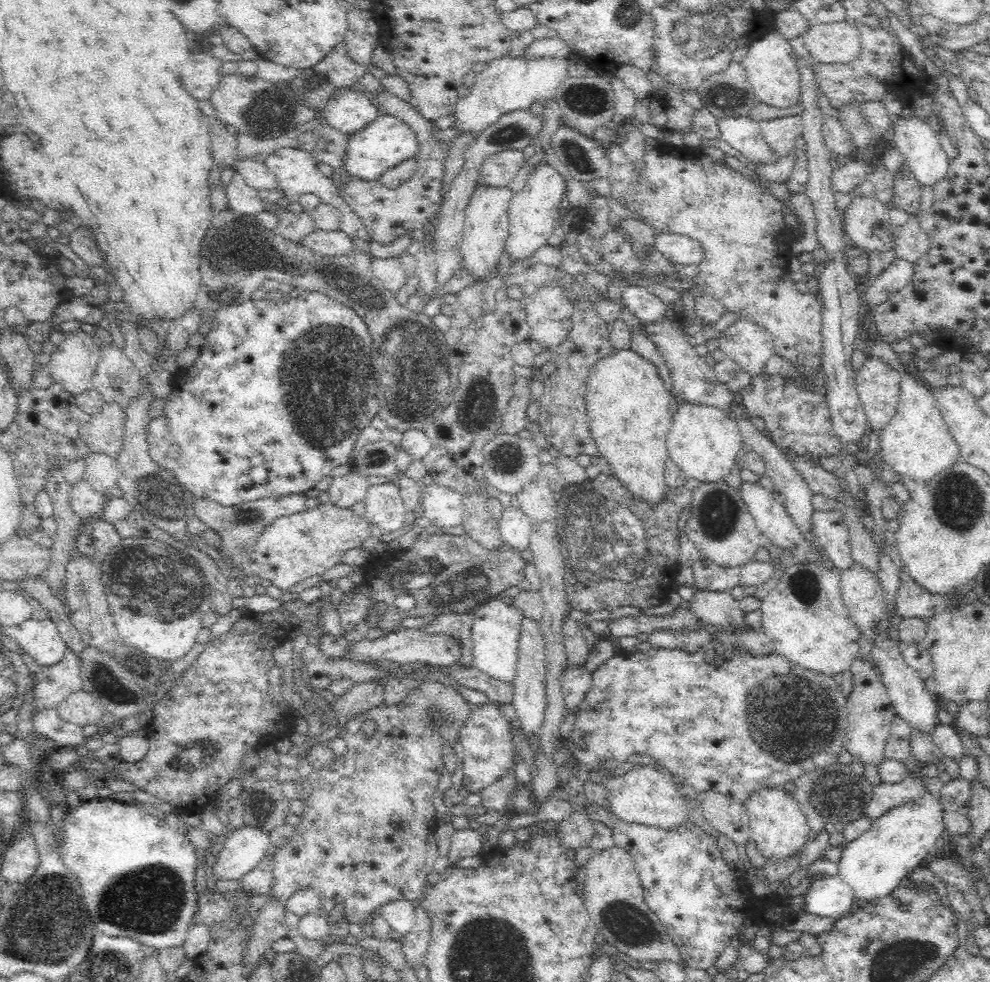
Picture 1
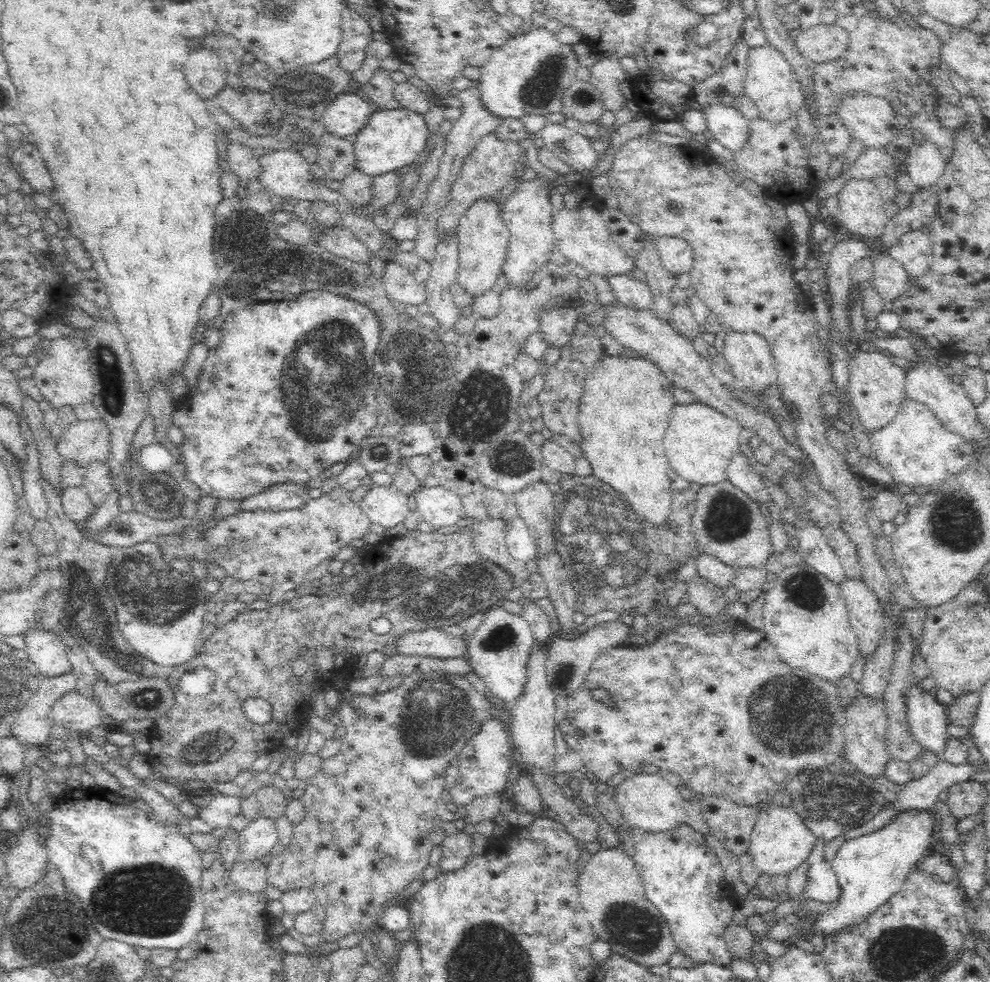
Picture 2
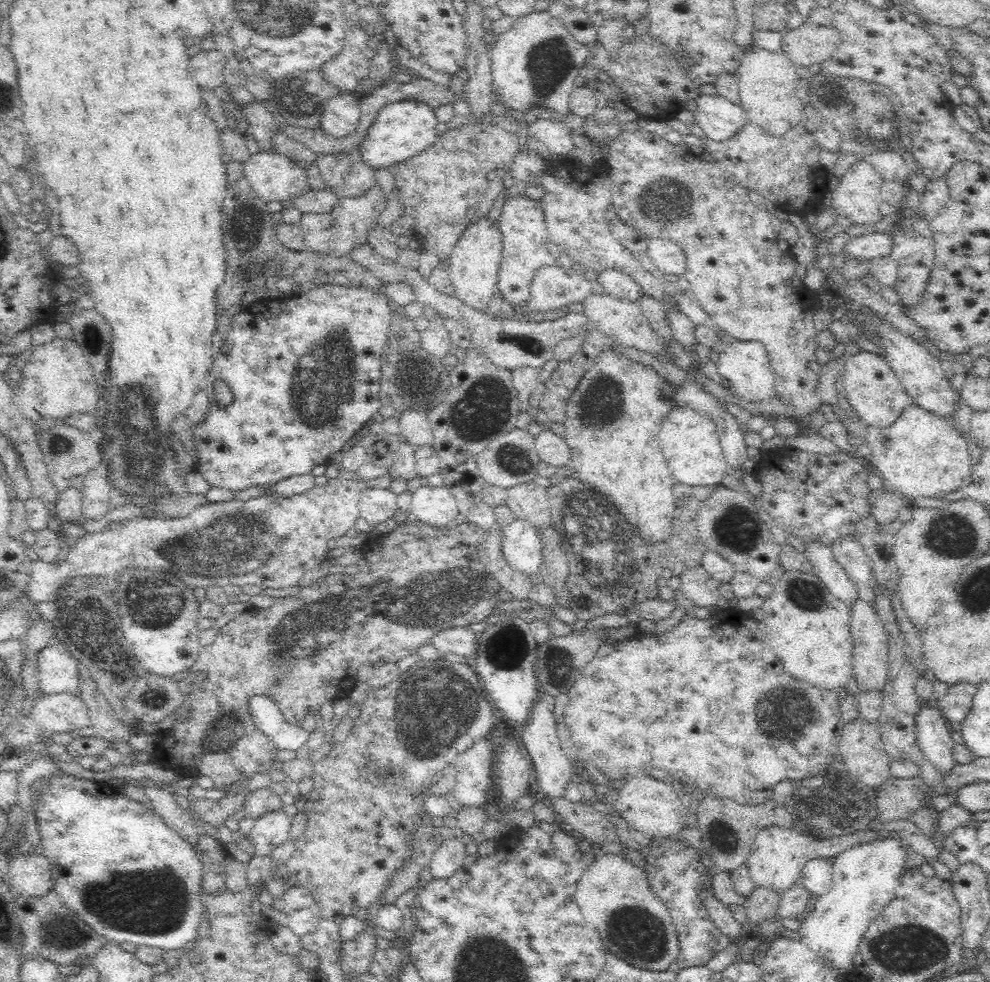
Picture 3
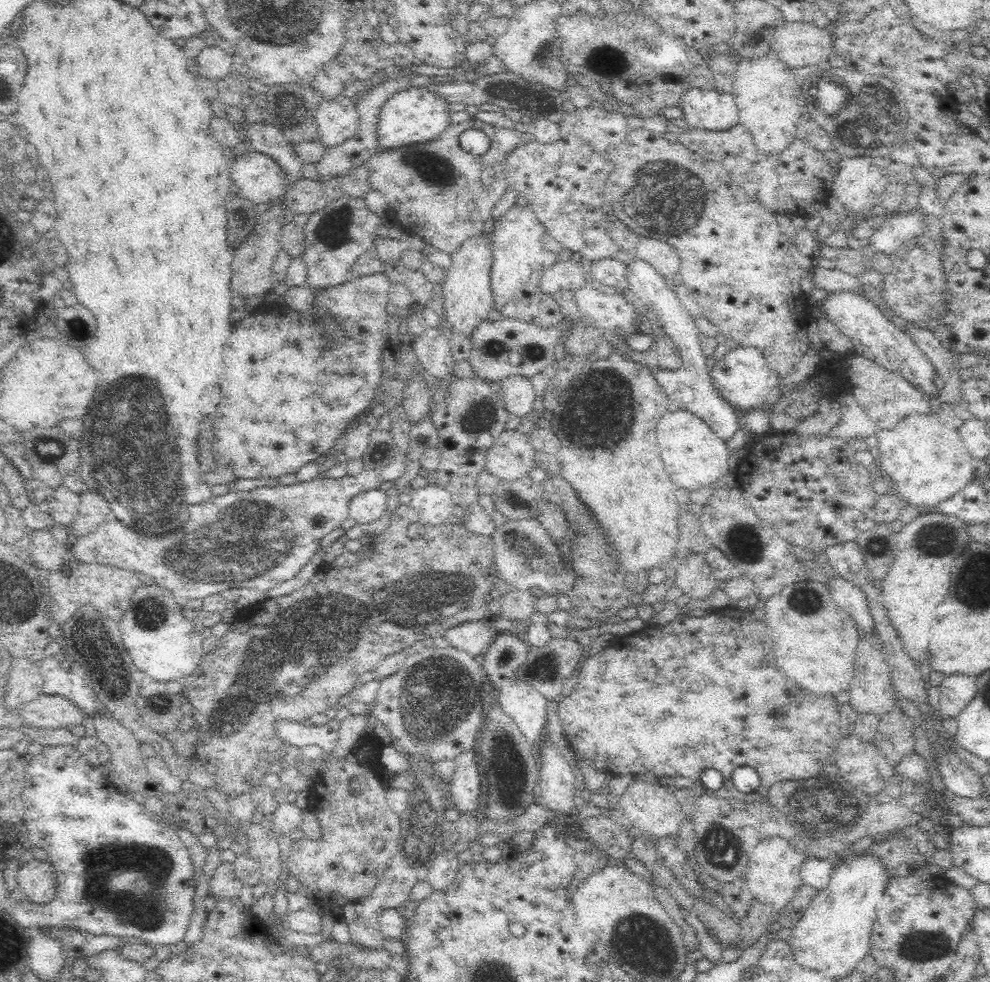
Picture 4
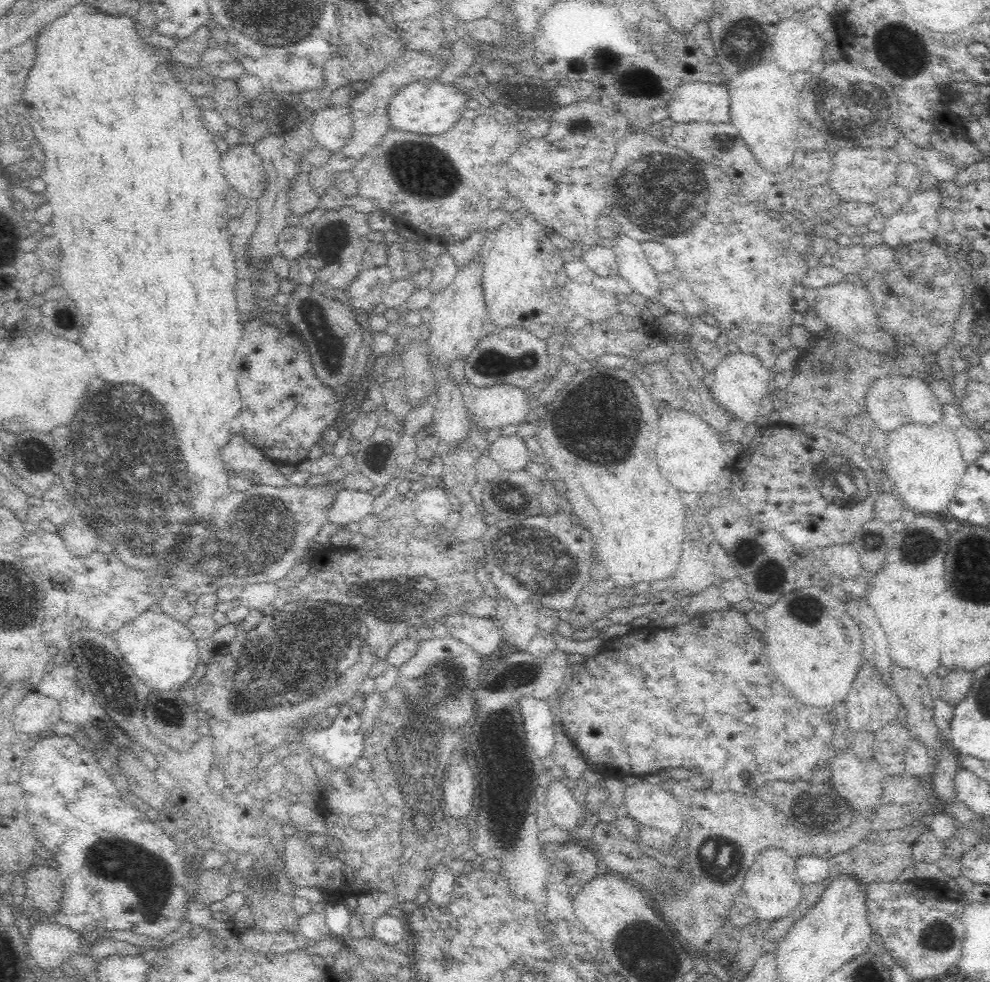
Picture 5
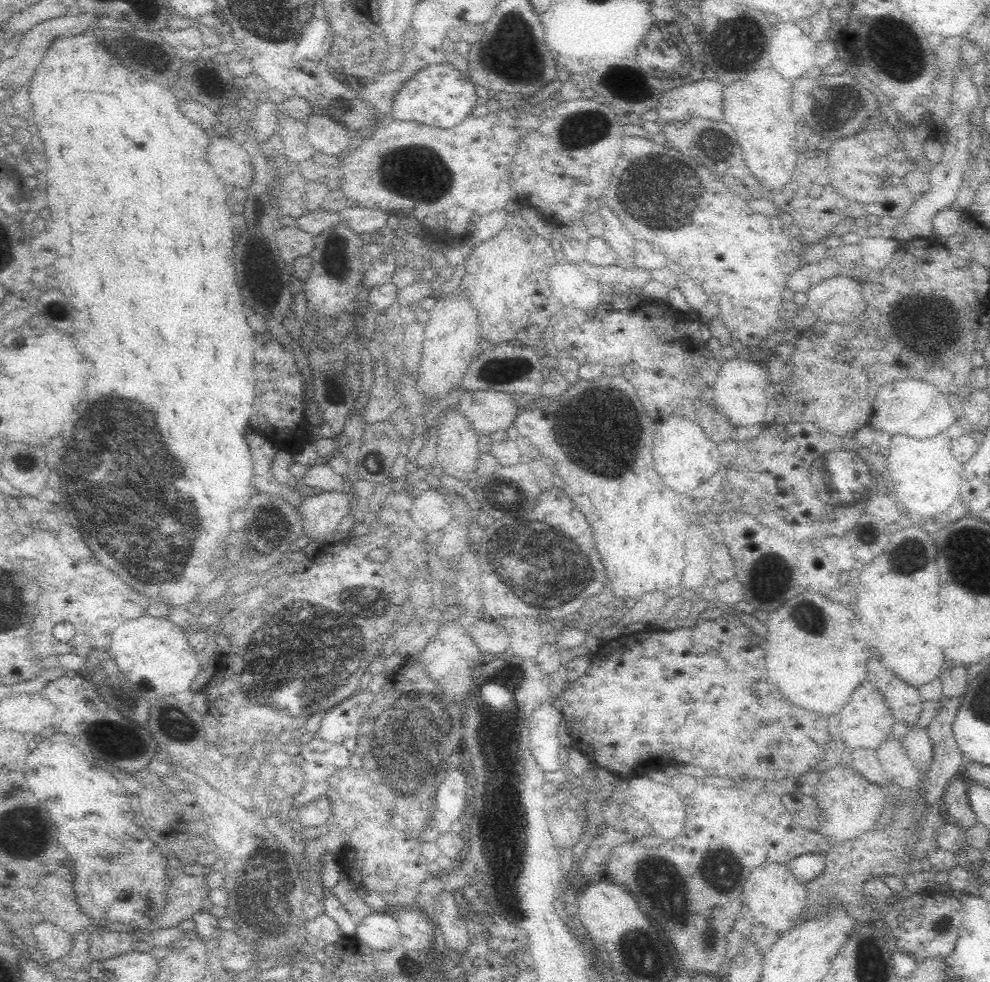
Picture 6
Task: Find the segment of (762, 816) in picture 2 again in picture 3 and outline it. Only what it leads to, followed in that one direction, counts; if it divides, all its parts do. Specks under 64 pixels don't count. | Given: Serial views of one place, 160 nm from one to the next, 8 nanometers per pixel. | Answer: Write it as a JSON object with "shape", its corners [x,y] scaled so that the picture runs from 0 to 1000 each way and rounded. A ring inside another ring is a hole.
{"shape":[[[784,840],[773,841],[764,850],[753,881],[756,883],[758,895],[764,904],[782,906],[789,911],[800,906],[802,902],[806,902],[810,895],[810,885],[817,876],[844,872],[862,862],[879,857],[883,852],[893,852],[894,850],[893,847],[883,848],[879,843],[875,843],[861,849],[840,851],[840,853],[828,855],[824,852],[808,849],[802,844],[793,844]]]}

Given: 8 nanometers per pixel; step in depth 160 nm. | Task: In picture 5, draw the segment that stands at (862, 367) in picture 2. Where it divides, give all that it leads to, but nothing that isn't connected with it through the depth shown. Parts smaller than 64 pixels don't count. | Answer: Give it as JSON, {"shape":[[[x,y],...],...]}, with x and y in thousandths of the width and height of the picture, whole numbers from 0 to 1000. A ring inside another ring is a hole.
{"shape":[[[910,381],[896,382],[887,385],[877,395],[875,399],[876,422],[881,426],[884,437],[889,444],[889,440],[903,440],[905,436],[910,436],[913,432],[929,430],[929,432],[947,432],[953,426],[953,411],[941,401],[938,390],[931,383],[917,383]]]}

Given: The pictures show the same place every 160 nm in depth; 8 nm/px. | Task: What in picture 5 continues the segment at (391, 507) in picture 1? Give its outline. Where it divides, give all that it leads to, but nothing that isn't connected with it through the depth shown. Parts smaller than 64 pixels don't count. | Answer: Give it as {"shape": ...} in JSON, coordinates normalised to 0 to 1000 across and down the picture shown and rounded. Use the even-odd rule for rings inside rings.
{"shape":[[[345,498],[335,507],[335,513],[329,517],[329,532],[340,537],[364,532],[368,525],[379,520],[381,508],[373,500]]]}

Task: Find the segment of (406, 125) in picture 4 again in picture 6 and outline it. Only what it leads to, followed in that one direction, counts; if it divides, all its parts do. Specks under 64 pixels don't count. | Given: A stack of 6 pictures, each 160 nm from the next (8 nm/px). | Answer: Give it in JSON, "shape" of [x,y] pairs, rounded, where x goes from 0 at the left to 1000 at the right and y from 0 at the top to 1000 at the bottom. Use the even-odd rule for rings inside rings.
{"shape":[[[458,61],[438,65],[426,69],[419,77],[410,81],[402,96],[397,100],[393,120],[400,122],[418,122],[424,126],[434,126],[440,130],[457,130],[463,128],[471,118],[481,114],[481,102],[487,95],[483,88],[479,88],[474,75],[467,75],[459,71],[461,65]]]}

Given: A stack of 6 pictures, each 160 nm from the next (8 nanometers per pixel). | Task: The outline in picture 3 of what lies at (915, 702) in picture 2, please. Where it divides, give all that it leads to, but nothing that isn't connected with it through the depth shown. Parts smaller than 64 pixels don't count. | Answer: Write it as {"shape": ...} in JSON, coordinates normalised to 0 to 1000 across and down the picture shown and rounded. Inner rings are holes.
{"shape":[[[930,715],[930,724],[924,731],[926,757],[933,770],[955,791],[968,779],[963,769],[965,756],[961,749],[962,740],[953,731],[944,716]]]}

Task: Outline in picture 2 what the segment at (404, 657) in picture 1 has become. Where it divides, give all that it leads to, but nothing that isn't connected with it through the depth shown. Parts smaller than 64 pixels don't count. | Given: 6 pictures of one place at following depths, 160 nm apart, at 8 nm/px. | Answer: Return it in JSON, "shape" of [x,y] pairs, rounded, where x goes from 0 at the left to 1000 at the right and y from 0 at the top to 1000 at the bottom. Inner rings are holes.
{"shape":[[[428,641],[406,647],[399,652],[404,667],[440,668],[440,670],[469,669],[472,666],[472,650],[462,649],[446,641]]]}

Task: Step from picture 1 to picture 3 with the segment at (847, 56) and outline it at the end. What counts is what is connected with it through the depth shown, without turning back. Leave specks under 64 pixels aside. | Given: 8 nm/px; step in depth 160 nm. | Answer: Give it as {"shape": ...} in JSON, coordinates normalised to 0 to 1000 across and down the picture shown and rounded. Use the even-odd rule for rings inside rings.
{"shape":[[[814,20],[807,27],[790,34],[788,52],[798,59],[802,67],[813,70],[841,58],[846,45],[848,36],[844,29]]]}

